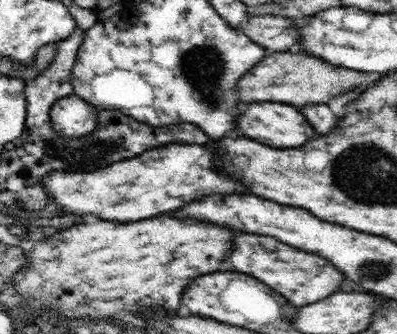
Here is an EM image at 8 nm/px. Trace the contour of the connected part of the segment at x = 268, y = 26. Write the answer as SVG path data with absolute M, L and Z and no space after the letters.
M249 16L239 27L255 44L265 47L268 53L292 50L299 41L295 22L283 16Z

